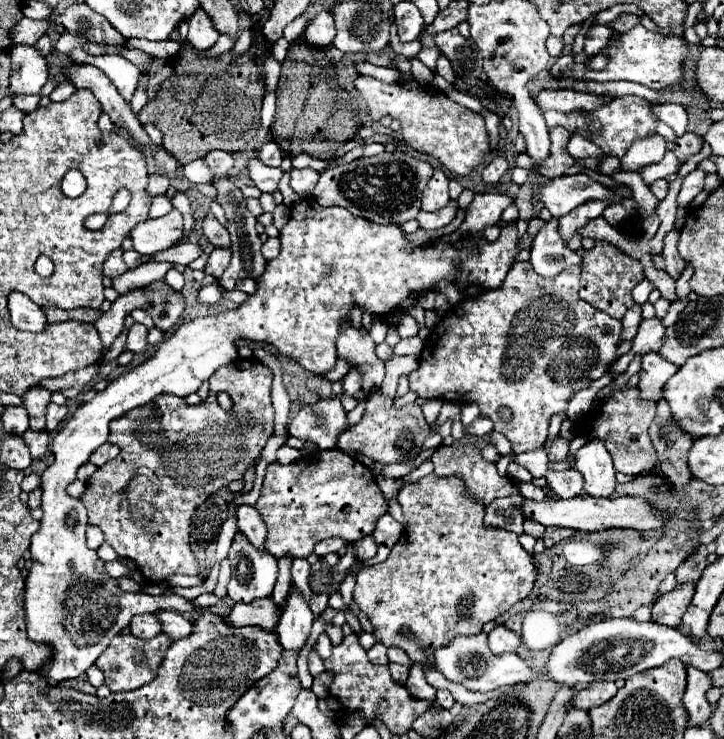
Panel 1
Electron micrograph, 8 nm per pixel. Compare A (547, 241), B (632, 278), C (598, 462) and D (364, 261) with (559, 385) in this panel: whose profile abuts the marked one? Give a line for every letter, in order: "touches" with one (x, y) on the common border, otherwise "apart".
A: touches (555, 276)
B: touches (589, 302)
C: apart
D: touches (502, 281)

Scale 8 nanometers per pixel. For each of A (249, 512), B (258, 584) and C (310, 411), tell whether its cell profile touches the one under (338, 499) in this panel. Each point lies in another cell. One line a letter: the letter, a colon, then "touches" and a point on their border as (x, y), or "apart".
A: touches (264, 524)
B: touches (271, 554)
C: touches (327, 449)

